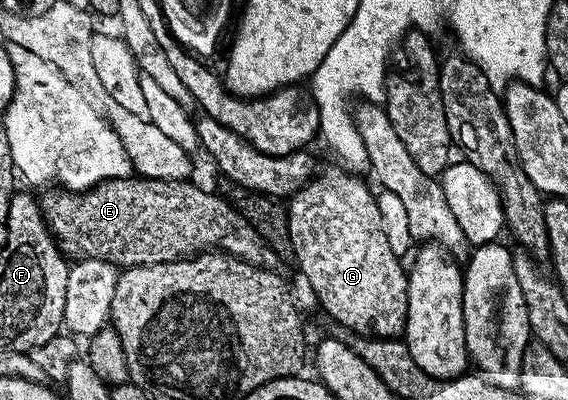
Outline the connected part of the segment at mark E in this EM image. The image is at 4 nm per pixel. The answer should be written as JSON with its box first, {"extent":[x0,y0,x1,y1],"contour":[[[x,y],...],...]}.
{"extent":[42,176,280,271],"contour":[[[141,176],[109,178],[107,182],[96,184],[91,190],[62,192],[59,198],[43,197],[42,214],[46,217],[46,227],[58,243],[58,249],[74,260],[95,258],[113,262],[119,268],[129,268],[175,262],[215,250],[263,270],[277,271],[280,265],[278,254],[268,248],[260,232],[256,232],[256,228],[248,224],[248,220],[230,203],[230,199],[221,193],[213,194],[202,186],[193,186],[192,183],[190,180],[177,182]]]}

